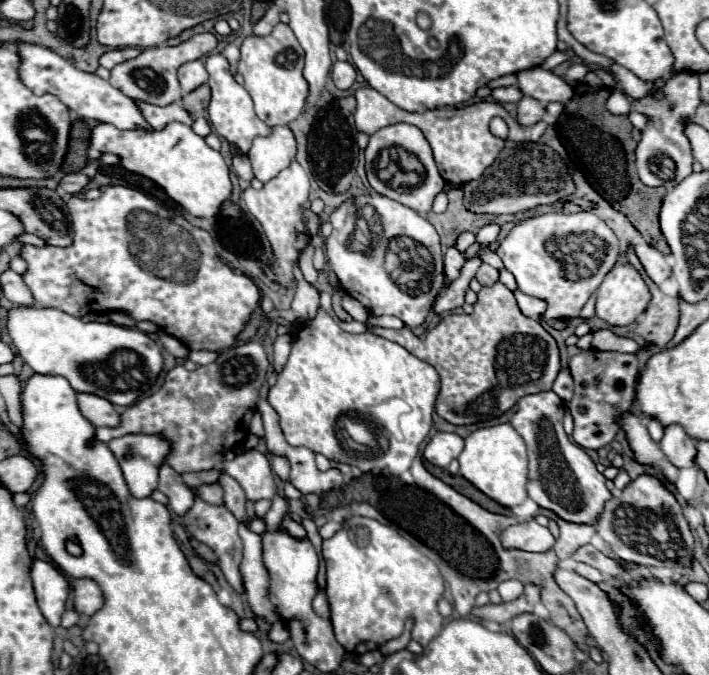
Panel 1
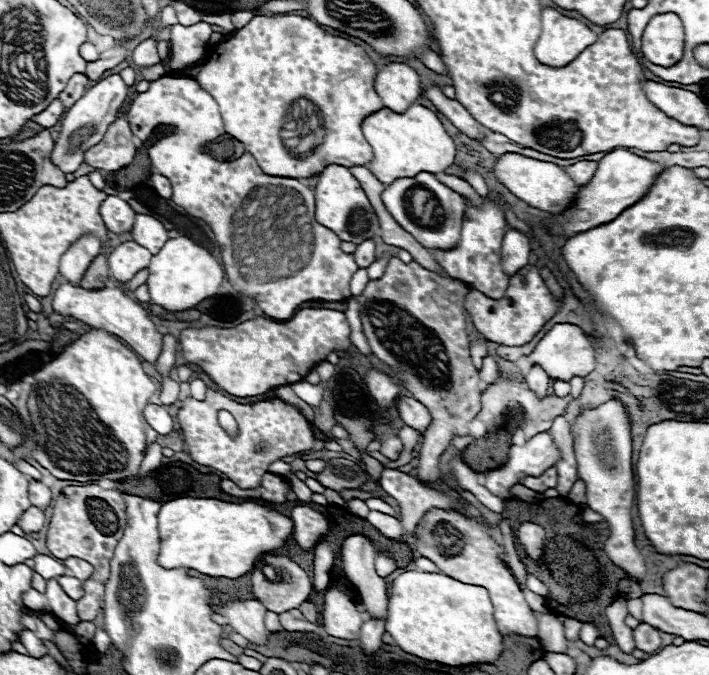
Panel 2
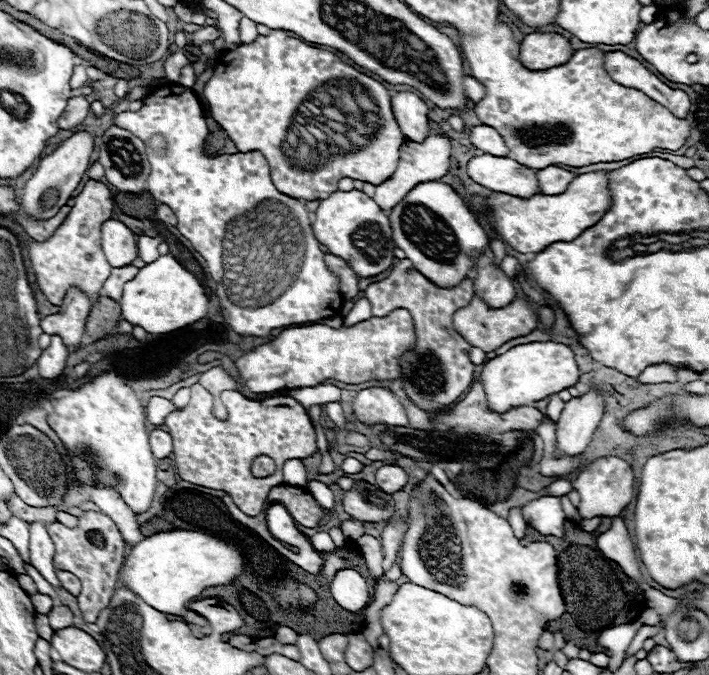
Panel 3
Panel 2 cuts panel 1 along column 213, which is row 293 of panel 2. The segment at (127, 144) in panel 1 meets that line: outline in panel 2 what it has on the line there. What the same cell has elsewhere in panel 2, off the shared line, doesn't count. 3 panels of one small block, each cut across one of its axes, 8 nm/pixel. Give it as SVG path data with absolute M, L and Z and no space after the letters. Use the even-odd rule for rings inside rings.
M186 236L170 238L162 250L152 256L148 266L148 292L150 302L162 306L166 312L184 312L198 306L202 300L218 294L218 286L222 284L224 270L222 264L202 246L194 244Z

